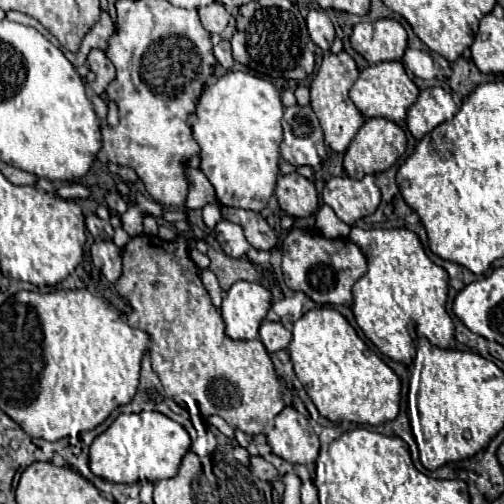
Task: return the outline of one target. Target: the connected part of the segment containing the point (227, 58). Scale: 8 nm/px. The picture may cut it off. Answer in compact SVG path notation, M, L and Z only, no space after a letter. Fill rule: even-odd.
M222 39L218 45L214 45L214 55L216 55L216 61L218 61L224 69L230 69L230 67L234 65L230 41L224 41L224 39Z

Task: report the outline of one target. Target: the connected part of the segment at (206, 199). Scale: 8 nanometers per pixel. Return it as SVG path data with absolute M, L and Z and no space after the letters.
M188 169L186 175L190 181L190 191L188 191L188 201L186 201L188 211L202 209L204 205L218 201L212 183L206 179L206 175L200 169Z

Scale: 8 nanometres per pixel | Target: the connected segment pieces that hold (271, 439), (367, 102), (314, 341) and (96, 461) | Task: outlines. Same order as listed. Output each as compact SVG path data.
M284 407L274 417L274 423L266 431L266 437L272 451L290 463L308 465L318 457L318 435L310 427L308 419L294 407Z
M388 61L388 63L378 63L372 67L366 67L358 81L354 83L350 97L354 105L364 113L364 117L384 117L394 123L404 123L406 111L410 105L418 99L420 89L414 85L414 81L406 75L406 69L400 61Z
M316 307L306 311L292 329L292 341L288 345L288 353L294 365L298 379L302 381L306 393L314 401L316 409L322 417L340 423L352 421L362 425L380 425L392 421L398 415L400 405L400 379L398 375L358 337L354 327L332 307Z
M158 411L120 413L116 421L94 439L90 447L90 469L94 475L112 483L140 483L174 477L182 457L190 449L186 429Z

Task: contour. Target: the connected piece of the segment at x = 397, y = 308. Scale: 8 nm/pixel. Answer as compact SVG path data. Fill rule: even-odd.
M352 227L350 239L360 247L362 255L368 261L368 271L362 279L356 281L352 293L354 293L354 317L358 327L364 331L364 335L380 349L382 355L400 361L404 365L412 365L416 357L416 343L420 337L426 337L432 345L440 349L448 349L450 341L454 337L454 323L450 315L446 313L446 297L448 297L448 273L434 265L428 255L424 253L424 247L418 239L418 235L410 229L358 229Z

